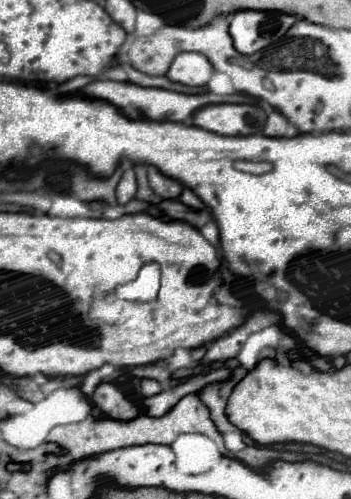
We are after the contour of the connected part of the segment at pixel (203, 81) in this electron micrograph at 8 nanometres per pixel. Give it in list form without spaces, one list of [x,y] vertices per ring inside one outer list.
[[[179,53],[171,63],[167,77],[189,87],[203,87],[209,83],[213,73],[213,65],[201,53]]]

